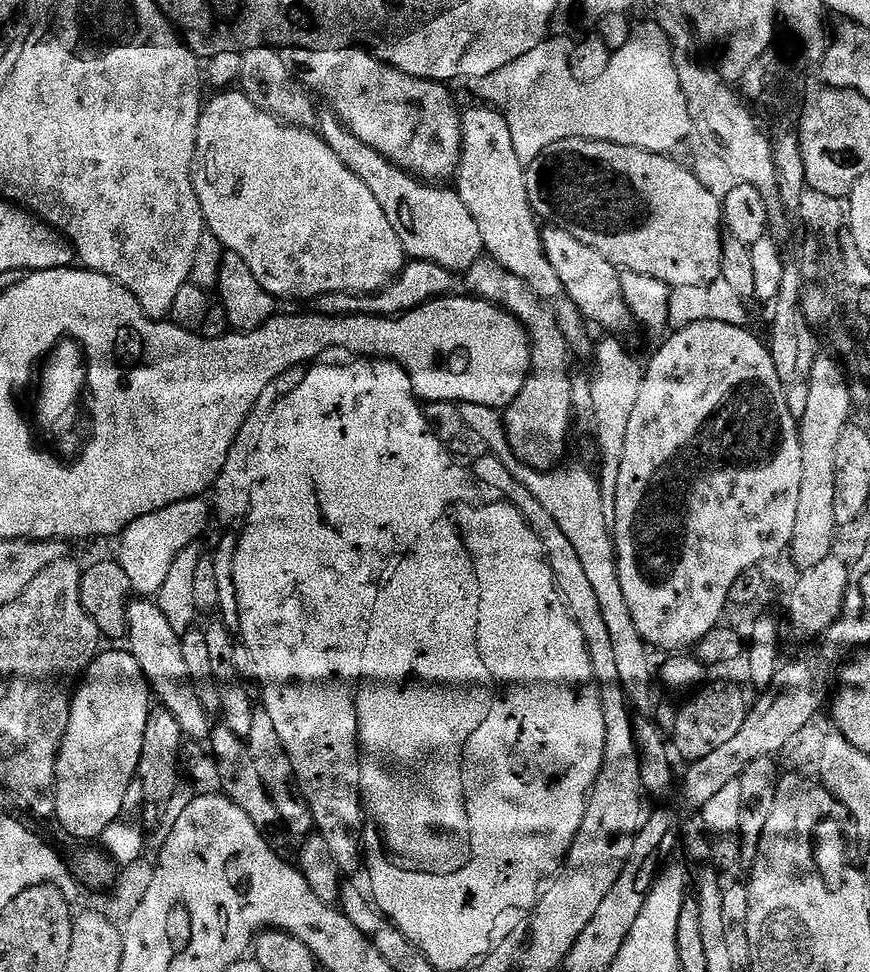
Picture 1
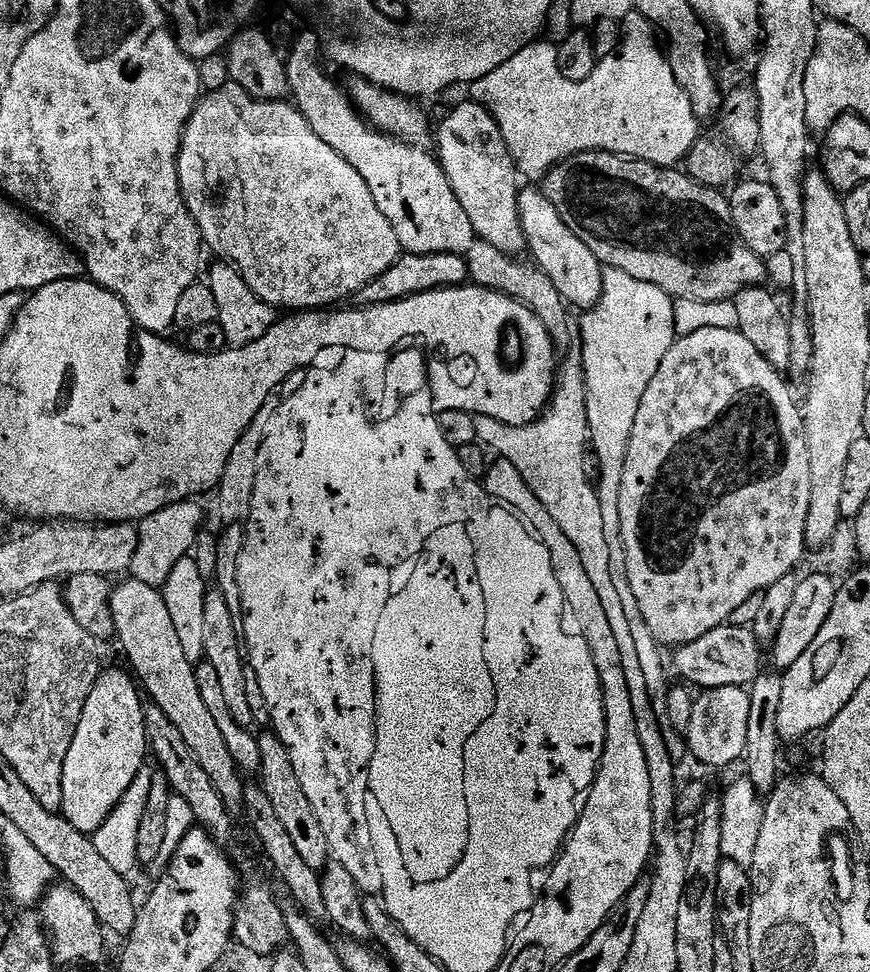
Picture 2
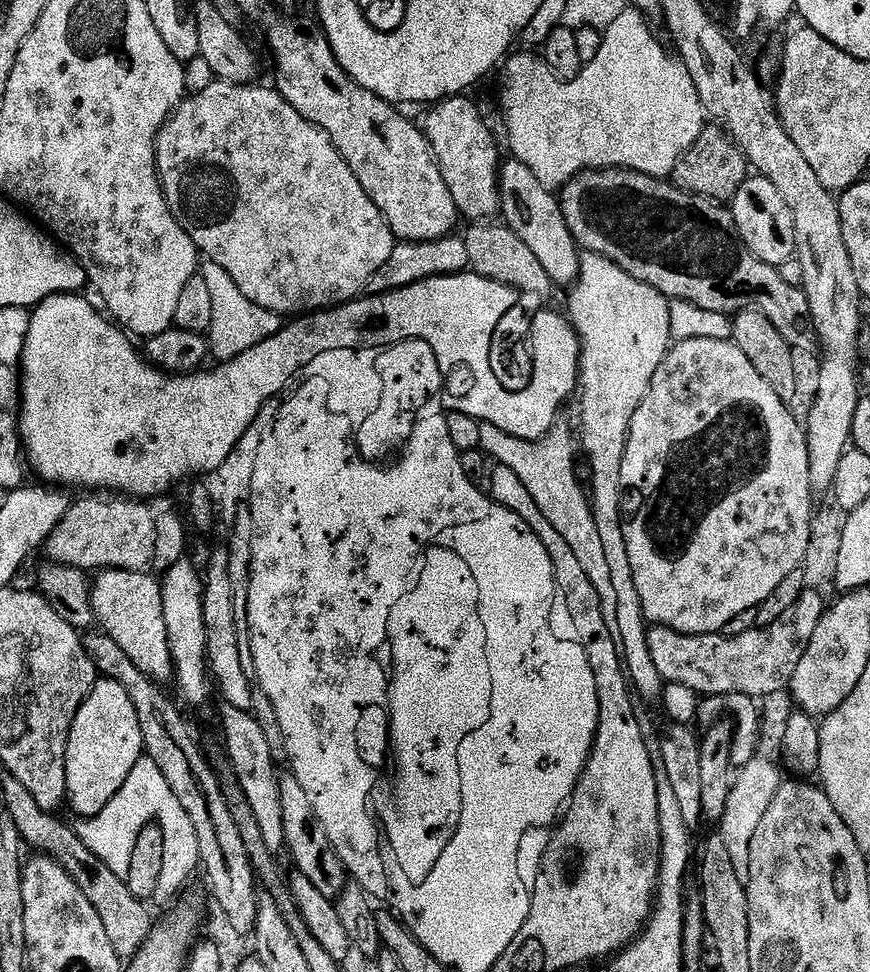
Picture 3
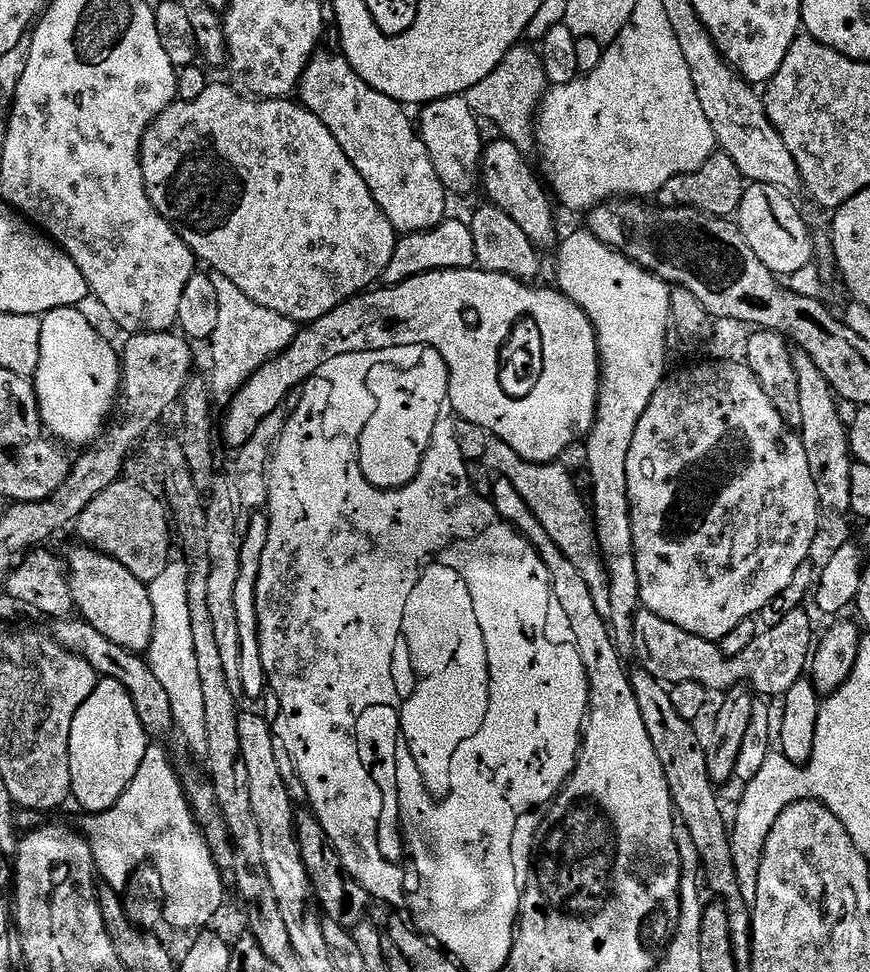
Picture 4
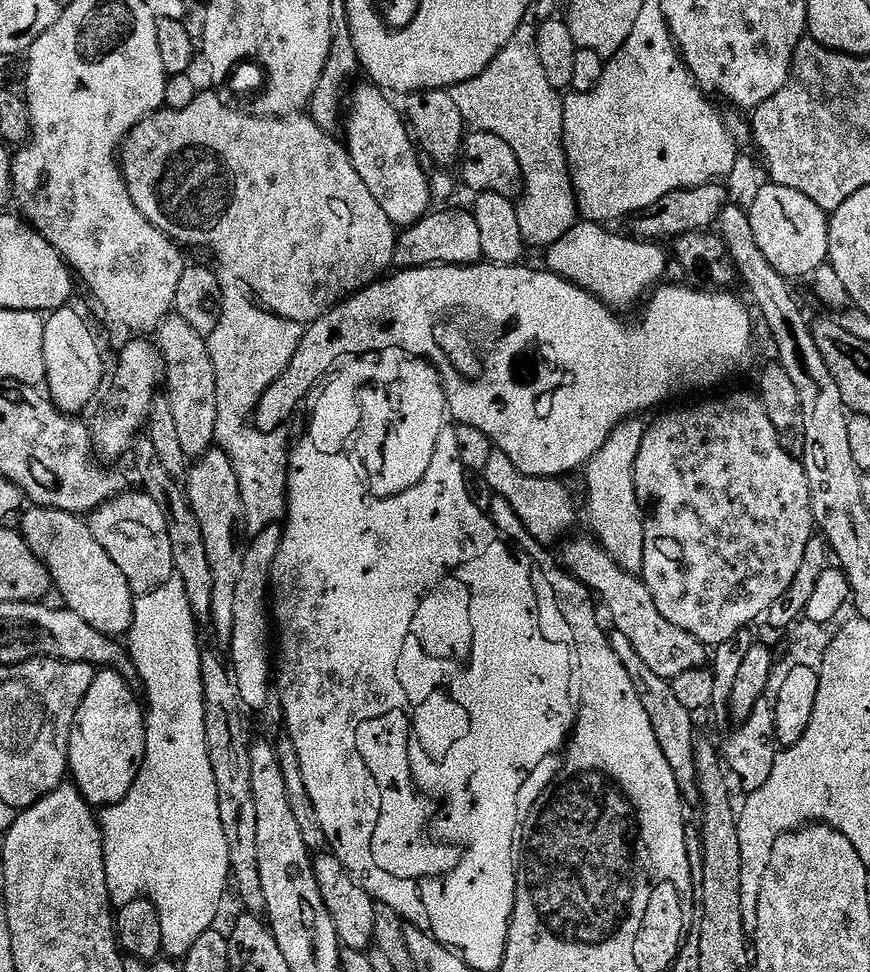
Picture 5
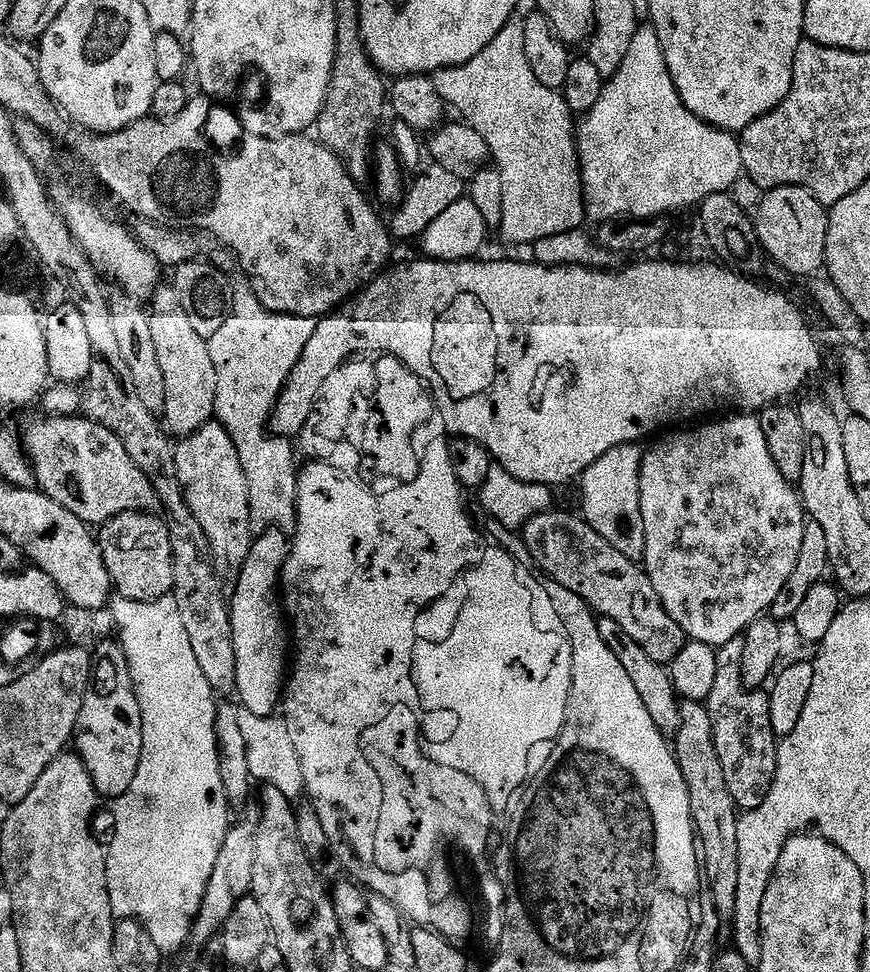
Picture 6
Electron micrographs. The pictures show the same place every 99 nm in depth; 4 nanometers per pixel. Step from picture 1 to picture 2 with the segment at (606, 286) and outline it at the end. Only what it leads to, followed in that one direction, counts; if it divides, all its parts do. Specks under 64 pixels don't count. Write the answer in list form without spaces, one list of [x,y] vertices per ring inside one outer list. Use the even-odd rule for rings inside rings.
[[[528,186],[521,191],[518,210],[528,243],[527,251],[532,252],[531,259],[536,267],[547,274],[554,286],[558,286],[558,294],[562,294],[562,298],[573,309],[593,308],[600,300],[604,285],[604,268],[594,250],[590,250],[590,246],[586,246],[586,242],[582,242],[582,238],[578,238],[574,230],[566,226],[566,222],[562,222],[558,210],[554,210],[554,206],[544,197],[539,187]]]

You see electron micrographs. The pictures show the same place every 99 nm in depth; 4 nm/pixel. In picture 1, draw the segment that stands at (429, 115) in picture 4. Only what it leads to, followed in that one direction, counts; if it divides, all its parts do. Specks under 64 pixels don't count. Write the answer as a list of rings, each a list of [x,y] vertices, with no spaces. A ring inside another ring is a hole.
[[[491,106],[476,107],[480,108],[472,108],[469,112],[465,111],[460,122],[460,129],[462,130],[462,146],[460,147],[460,167],[456,169],[456,175],[454,177],[455,191],[459,192],[462,202],[466,202],[466,210],[470,210],[470,214],[474,214],[474,222],[478,222],[478,230],[482,233],[482,242],[484,243],[485,253],[487,253],[491,259],[497,260],[506,270],[510,270],[514,274],[521,276],[525,282],[531,286],[538,295],[540,295],[541,301],[549,302],[548,300],[556,300],[560,295],[563,297],[566,291],[562,284],[562,278],[558,276],[558,270],[554,270],[550,258],[546,258],[542,224],[537,217],[536,211],[532,208],[532,203],[528,197],[528,191],[526,190],[526,178],[524,177],[526,164],[525,161],[518,158],[518,154],[514,150],[514,138],[510,138],[510,126],[499,110]]]

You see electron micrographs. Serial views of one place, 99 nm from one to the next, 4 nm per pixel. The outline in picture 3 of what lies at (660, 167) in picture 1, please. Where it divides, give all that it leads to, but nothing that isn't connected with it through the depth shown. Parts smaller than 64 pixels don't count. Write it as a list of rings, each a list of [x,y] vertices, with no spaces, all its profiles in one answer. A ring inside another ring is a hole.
[[[590,168],[587,172],[579,172],[564,185],[558,199],[572,237],[584,252],[605,256],[626,270],[626,274],[638,278],[638,282],[646,282],[667,296],[669,301],[685,300],[702,306],[702,310],[725,314],[755,310],[774,322],[793,349],[800,350],[817,343],[808,295],[803,288],[790,286],[790,282],[782,278],[777,265],[762,262],[744,245],[731,207],[705,196],[684,192],[667,179],[631,172],[628,168]]]

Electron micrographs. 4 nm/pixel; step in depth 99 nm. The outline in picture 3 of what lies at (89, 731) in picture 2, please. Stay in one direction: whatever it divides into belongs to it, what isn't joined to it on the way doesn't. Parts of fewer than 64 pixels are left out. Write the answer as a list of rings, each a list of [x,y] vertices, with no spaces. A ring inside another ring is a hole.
[[[107,678],[97,679],[92,693],[84,700],[84,705],[72,723],[66,750],[67,803],[77,817],[93,816],[106,807],[106,802],[122,790],[122,782],[134,770],[134,766],[145,755],[144,735],[140,729],[140,715],[130,702],[130,694],[118,686],[118,682]]]

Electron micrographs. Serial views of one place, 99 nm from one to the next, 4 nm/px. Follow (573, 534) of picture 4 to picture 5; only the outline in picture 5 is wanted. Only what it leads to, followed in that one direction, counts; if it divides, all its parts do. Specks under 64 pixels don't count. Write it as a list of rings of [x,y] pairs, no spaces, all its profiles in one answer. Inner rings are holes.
[[[492,451],[490,462],[486,462],[484,467],[482,479],[488,483],[489,493],[506,498],[506,502],[510,502],[514,514],[524,523],[529,534],[542,545],[559,545],[576,524],[576,508],[572,505],[571,494],[560,485],[563,483],[556,478],[522,474],[522,470],[512,465],[505,452]]]

